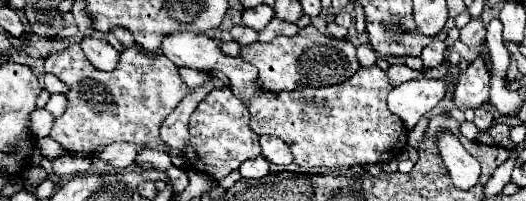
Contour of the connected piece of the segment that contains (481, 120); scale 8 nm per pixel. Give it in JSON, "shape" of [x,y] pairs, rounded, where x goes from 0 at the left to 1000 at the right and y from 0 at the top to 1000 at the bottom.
{"shape":[[[909,537],[909,547],[905,547],[901,617],[905,617],[905,637],[909,637],[913,657],[924,657],[924,647],[928,647],[928,627],[932,627],[932,597],[935,597],[932,557],[924,557],[924,547],[916,547],[916,537]]]}

